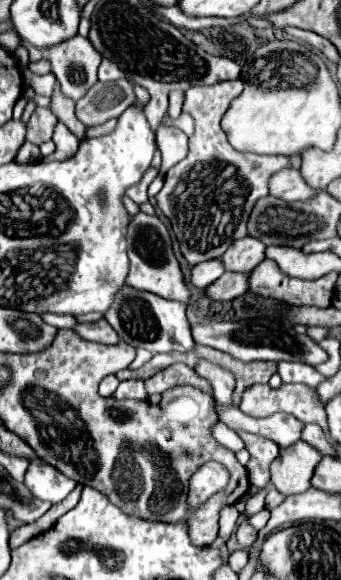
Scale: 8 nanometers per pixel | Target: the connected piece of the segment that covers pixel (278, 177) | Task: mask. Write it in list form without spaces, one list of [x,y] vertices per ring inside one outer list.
[[[288,168],[288,170],[280,170],[270,178],[270,194],[284,200],[284,202],[308,202],[312,200],[316,194],[320,194],[320,190],[310,188],[304,178],[300,176],[298,170]]]

